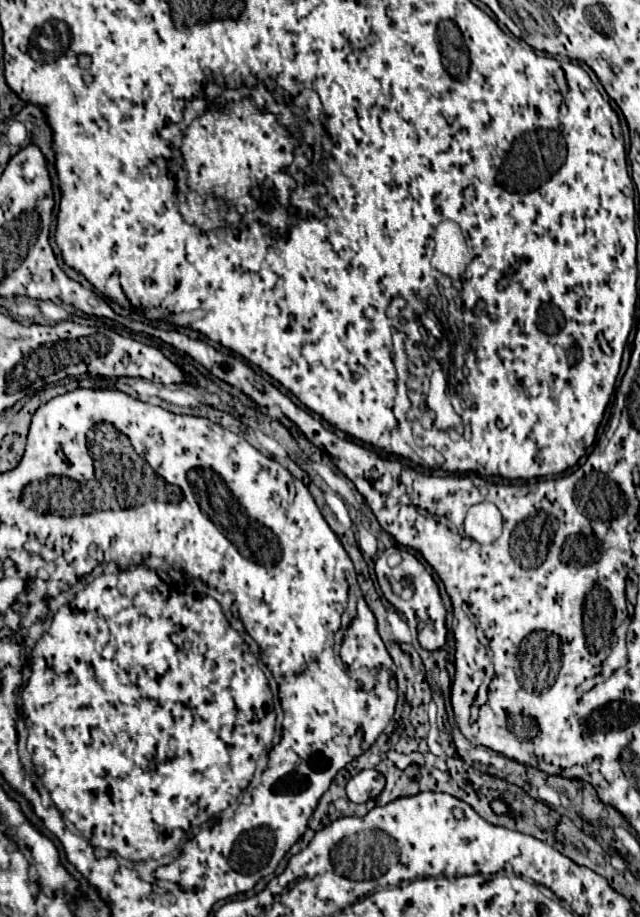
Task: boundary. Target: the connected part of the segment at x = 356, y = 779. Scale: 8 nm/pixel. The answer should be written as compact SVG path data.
M361 770L347 782L347 796L351 802L367 802L377 798L385 786L385 778L377 770Z

